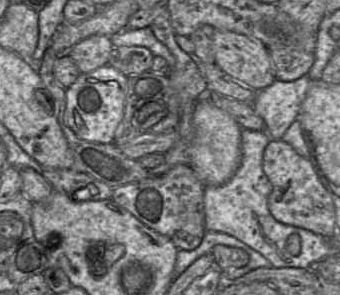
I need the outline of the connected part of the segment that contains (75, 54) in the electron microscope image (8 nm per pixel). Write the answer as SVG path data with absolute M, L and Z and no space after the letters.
M94 35L74 45L67 54L83 74L107 65L112 49L110 37Z

